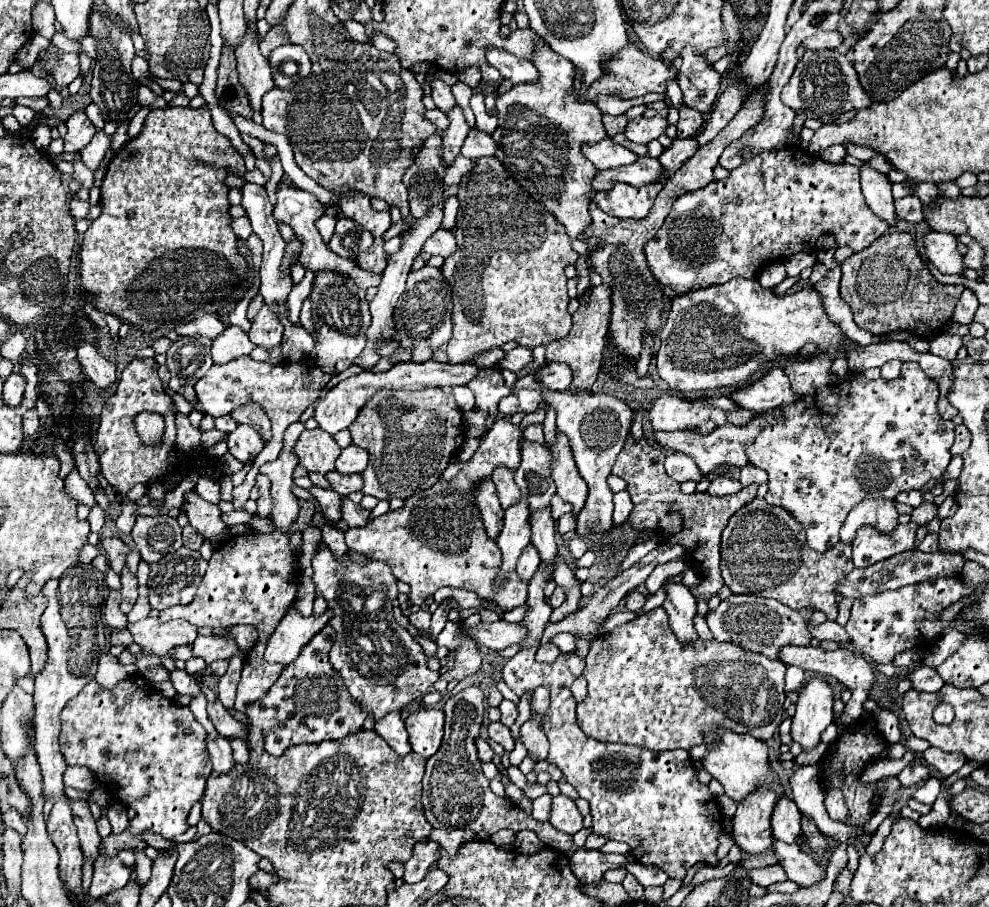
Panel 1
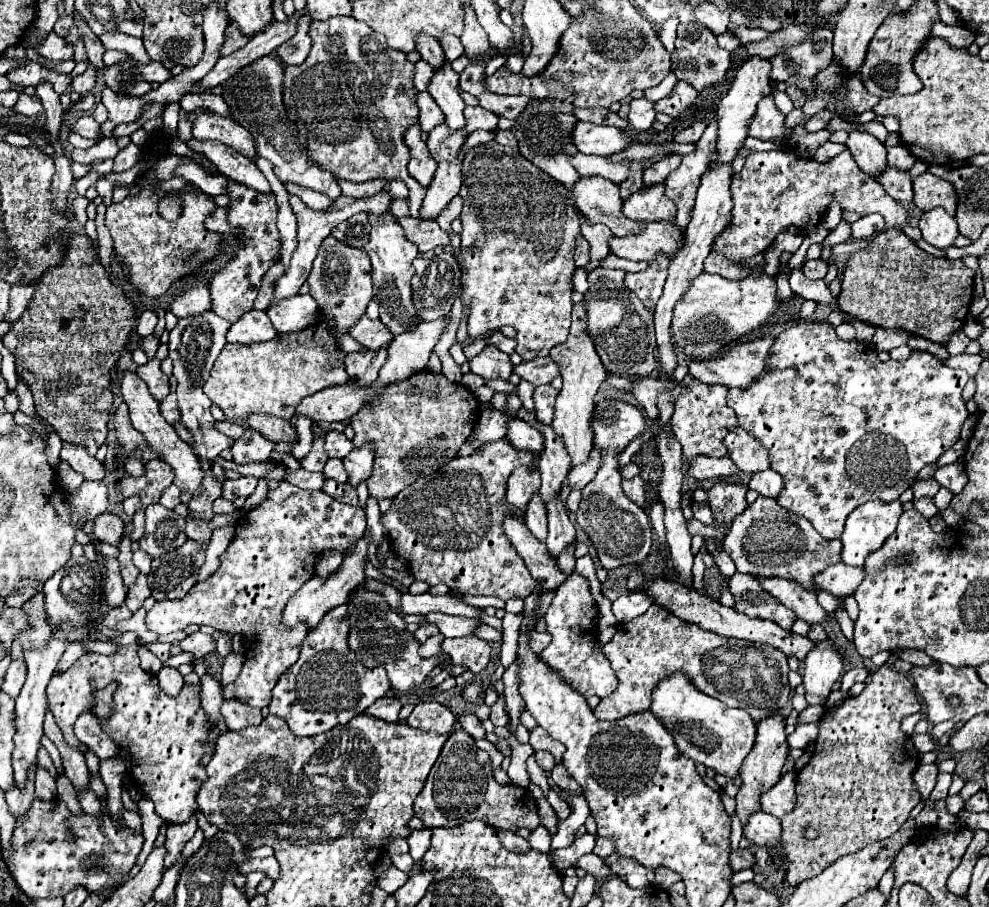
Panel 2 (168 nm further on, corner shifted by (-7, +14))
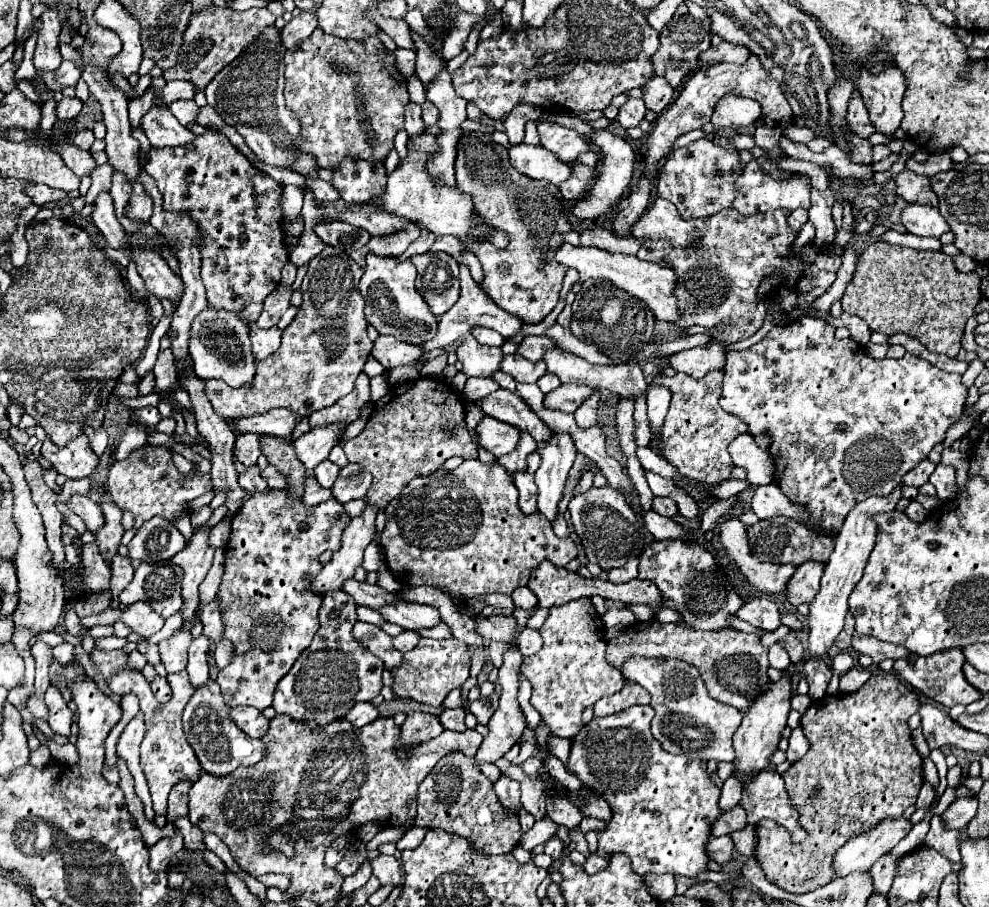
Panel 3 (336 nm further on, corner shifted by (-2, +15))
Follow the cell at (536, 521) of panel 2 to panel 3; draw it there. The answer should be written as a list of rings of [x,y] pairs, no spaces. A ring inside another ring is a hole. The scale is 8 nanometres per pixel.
[[[527,471],[513,475],[515,487],[519,489],[519,507],[523,513],[535,513],[537,511],[537,485],[533,481],[533,475]]]

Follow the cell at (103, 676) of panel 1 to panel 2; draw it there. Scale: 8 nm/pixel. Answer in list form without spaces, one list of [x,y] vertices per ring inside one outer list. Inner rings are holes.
[[[70,642],[68,643],[62,658],[58,662],[55,670],[55,674],[60,672],[65,672],[80,658],[80,656],[86,653],[85,647],[82,645],[81,642]]]

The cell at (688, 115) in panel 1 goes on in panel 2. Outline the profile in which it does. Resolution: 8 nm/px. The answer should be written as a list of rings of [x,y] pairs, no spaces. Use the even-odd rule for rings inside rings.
[[[678,82],[672,94],[658,100],[654,106],[656,106],[656,112],[664,112],[672,118],[678,118],[686,108],[694,104],[696,98],[698,98],[698,90],[694,90],[694,86],[690,86],[688,82]]]

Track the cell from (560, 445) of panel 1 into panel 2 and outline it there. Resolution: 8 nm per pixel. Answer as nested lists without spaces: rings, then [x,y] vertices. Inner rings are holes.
[[[574,304],[570,336],[566,342],[562,342],[562,344],[554,346],[554,350],[550,350],[550,358],[554,358],[554,362],[560,364],[562,378],[564,378],[564,386],[556,398],[552,428],[562,438],[562,442],[570,454],[572,466],[578,466],[578,464],[584,464],[592,452],[590,416],[592,416],[592,408],[594,408],[596,390],[602,384],[602,380],[606,378],[606,370],[602,366],[602,360],[598,358],[598,352],[594,350],[594,342],[590,336],[586,336],[586,308],[582,308],[582,304],[580,306]]]

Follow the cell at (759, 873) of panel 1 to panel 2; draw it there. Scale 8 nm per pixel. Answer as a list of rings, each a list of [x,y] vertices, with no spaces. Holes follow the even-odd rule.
[[[732,850],[730,852],[730,866],[732,866],[732,870],[754,868],[754,854],[750,850]]]

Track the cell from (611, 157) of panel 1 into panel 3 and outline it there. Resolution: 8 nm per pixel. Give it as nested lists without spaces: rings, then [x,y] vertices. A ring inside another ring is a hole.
[[[537,123],[537,131],[539,131],[541,147],[549,149],[565,163],[575,161],[579,153],[591,149],[587,137],[577,135],[573,129],[563,129],[557,123]]]

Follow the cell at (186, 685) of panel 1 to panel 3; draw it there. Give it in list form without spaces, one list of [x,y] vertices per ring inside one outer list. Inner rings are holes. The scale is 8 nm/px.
[[[105,637],[105,639],[95,639],[95,647],[99,649],[121,649],[125,647],[125,639],[121,637]]]

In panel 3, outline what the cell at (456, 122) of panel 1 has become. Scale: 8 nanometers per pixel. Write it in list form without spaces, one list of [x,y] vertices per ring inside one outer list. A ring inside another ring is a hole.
[[[411,33],[413,37],[413,43],[415,43],[415,53],[417,53],[417,59],[415,59],[415,73],[421,77],[421,81],[427,85],[431,79],[435,79],[439,75],[439,71],[443,69],[443,63],[441,59],[433,53],[431,45],[427,45],[423,41],[421,35],[417,33]]]

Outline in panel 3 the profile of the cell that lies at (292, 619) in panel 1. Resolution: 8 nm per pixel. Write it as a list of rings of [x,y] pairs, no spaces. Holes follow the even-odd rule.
[[[365,505],[359,517],[353,517],[341,537],[341,549],[333,553],[331,561],[319,571],[311,587],[317,593],[341,589],[353,577],[353,571],[363,563],[363,551],[375,537],[375,517],[381,511],[377,505]]]

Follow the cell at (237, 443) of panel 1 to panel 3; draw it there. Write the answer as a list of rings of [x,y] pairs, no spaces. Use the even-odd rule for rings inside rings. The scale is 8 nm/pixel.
[[[257,465],[247,467],[247,471],[239,477],[239,485],[245,491],[251,491],[251,493],[269,493],[269,487],[263,481],[263,477],[259,475],[259,467]]]

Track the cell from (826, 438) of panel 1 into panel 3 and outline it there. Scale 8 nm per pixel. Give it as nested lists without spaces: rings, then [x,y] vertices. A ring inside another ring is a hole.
[[[803,317],[799,321],[789,323],[787,327],[773,327],[759,343],[745,351],[729,351],[727,353],[727,363],[725,363],[725,381],[723,381],[723,395],[719,399],[721,407],[743,419],[749,425],[751,435],[767,433],[773,437],[773,445],[769,451],[773,453],[777,461],[777,485],[781,491],[793,501],[803,505],[809,511],[809,523],[821,527],[821,529],[839,529],[847,517],[847,513],[865,497],[873,495],[887,495],[891,493],[903,479],[903,475],[913,469],[919,461],[927,457],[927,453],[933,449],[935,443],[941,443],[945,439],[947,429],[963,415],[965,411],[965,399],[967,399],[967,387],[961,383],[961,375],[957,373],[945,373],[937,369],[935,365],[905,353],[903,359],[873,359],[867,355],[863,345],[857,345],[853,339],[837,339],[835,337],[835,327],[825,323],[823,319],[817,317]]]

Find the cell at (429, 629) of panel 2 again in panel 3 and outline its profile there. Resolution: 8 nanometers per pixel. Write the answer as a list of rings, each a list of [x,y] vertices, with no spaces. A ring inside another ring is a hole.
[[[401,633],[401,635],[397,635],[395,639],[393,639],[393,647],[397,649],[397,651],[401,651],[401,653],[407,653],[407,651],[411,651],[415,645],[417,645],[417,641],[419,641],[419,635],[417,633]]]

